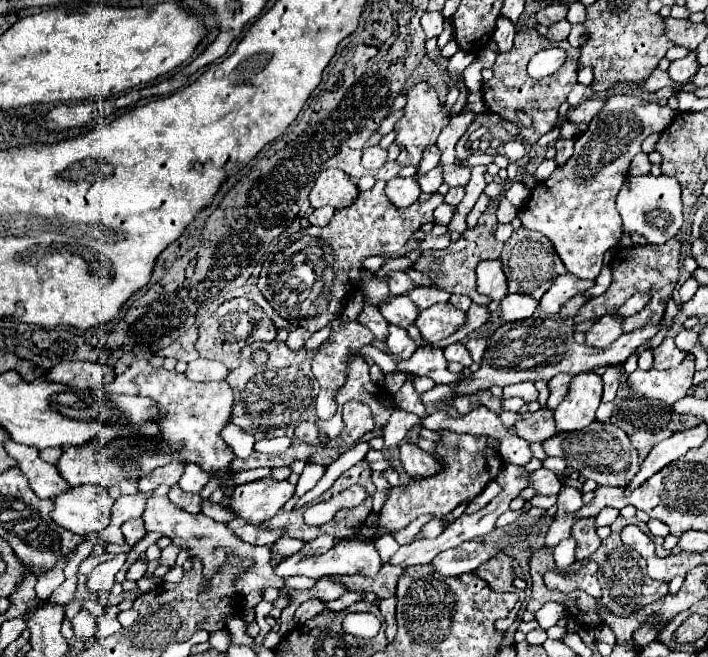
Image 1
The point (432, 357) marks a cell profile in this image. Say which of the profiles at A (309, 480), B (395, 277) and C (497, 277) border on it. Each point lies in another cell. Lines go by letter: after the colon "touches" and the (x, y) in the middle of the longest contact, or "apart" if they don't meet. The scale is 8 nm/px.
A: apart
B: apart
C: apart

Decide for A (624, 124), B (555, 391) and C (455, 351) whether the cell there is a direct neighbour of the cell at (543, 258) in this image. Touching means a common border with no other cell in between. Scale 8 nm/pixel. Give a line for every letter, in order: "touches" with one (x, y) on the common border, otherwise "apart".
A: touches (556, 253)
B: apart
C: apart

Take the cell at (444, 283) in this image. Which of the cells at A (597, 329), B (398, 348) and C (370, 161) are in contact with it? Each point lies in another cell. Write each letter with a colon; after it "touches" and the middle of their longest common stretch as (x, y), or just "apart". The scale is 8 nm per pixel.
A: apart
B: apart
C: apart

